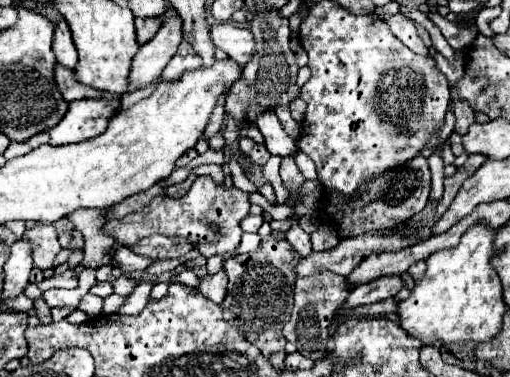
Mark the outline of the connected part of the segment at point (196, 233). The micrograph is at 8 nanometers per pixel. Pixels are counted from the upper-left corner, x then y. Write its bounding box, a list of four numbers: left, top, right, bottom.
[103,176,249,258]

